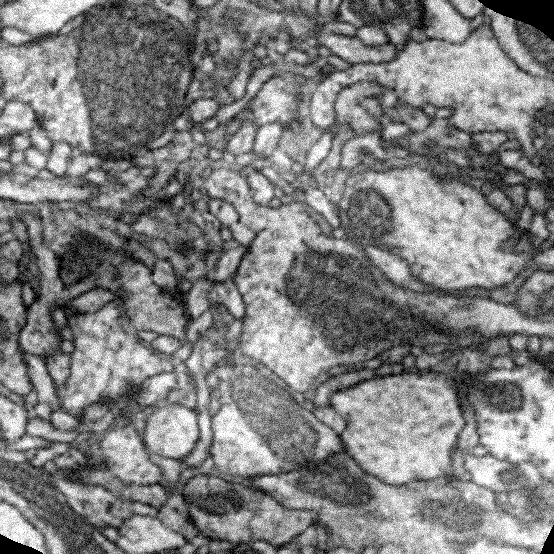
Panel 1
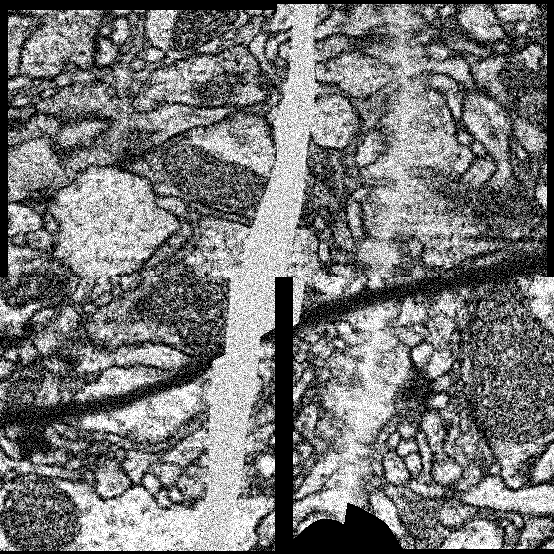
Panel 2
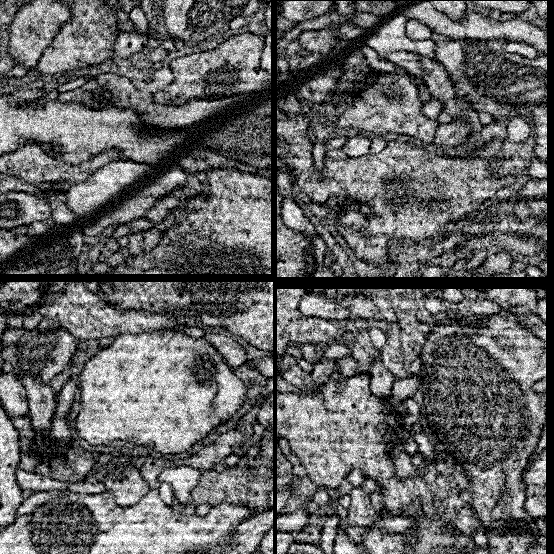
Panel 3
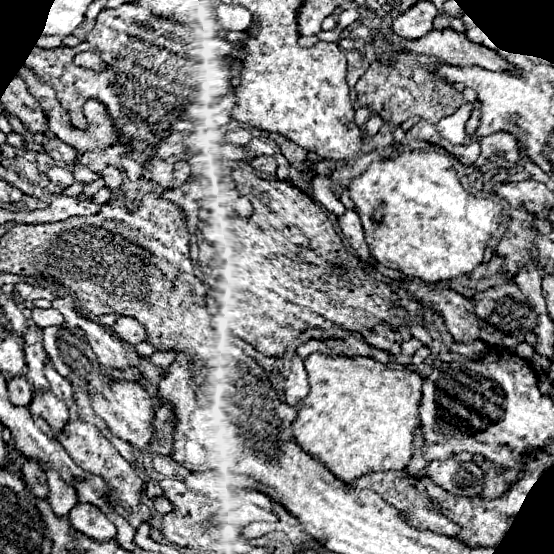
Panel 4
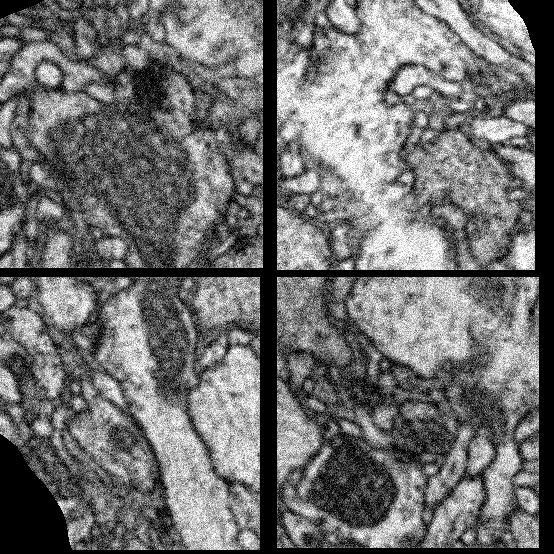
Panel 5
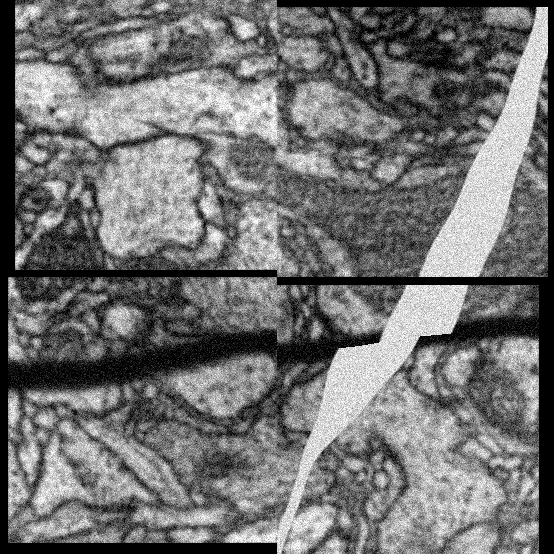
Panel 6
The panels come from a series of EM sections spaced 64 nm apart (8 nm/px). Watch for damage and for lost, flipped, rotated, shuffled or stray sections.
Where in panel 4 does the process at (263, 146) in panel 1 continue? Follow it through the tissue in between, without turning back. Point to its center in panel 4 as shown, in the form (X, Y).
(259, 144)

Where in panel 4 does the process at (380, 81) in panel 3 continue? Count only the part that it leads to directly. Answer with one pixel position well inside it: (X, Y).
(105, 345)

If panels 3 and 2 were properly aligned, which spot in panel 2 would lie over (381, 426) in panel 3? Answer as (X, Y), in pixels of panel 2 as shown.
(422, 394)

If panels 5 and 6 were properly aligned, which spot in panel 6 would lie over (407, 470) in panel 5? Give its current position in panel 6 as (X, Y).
(37, 313)

